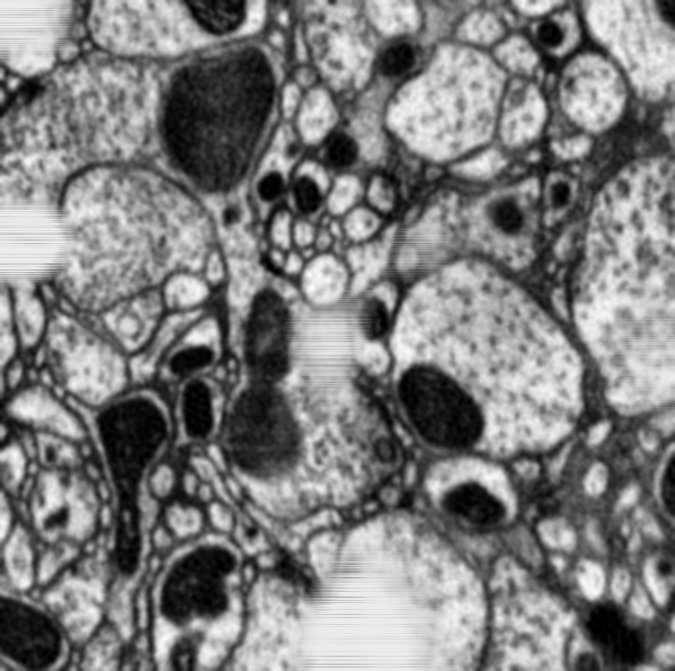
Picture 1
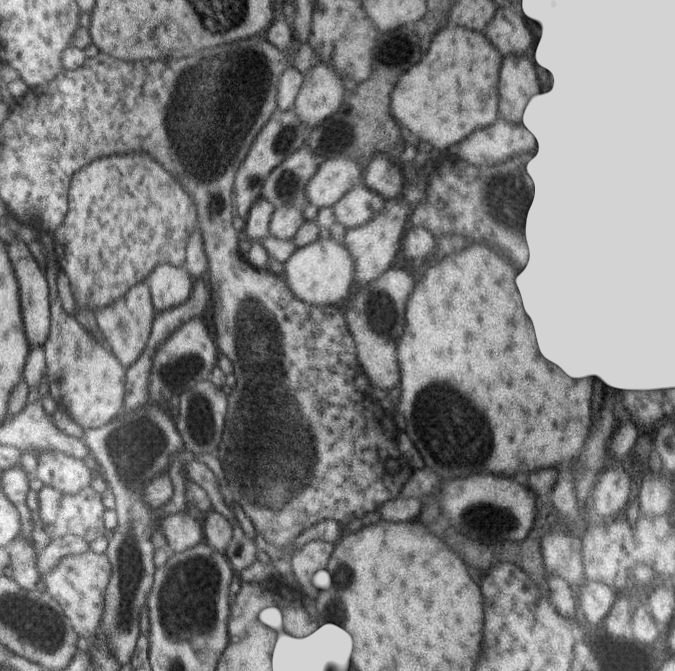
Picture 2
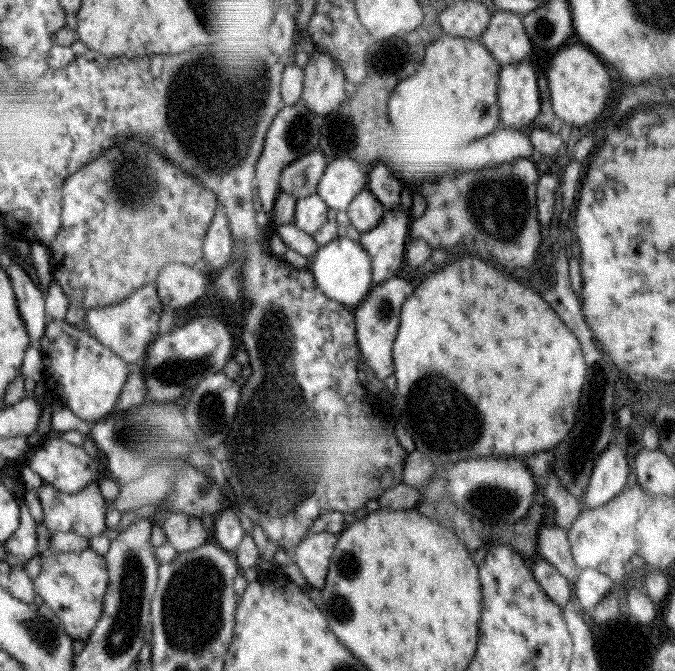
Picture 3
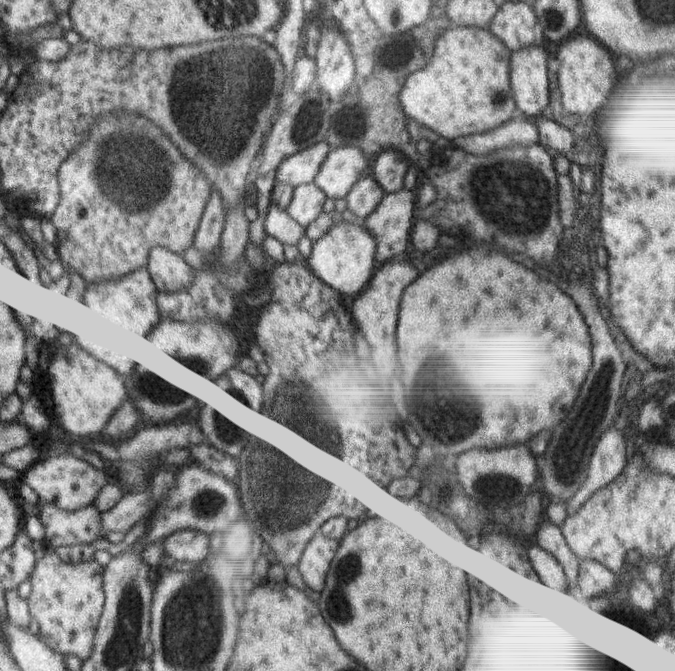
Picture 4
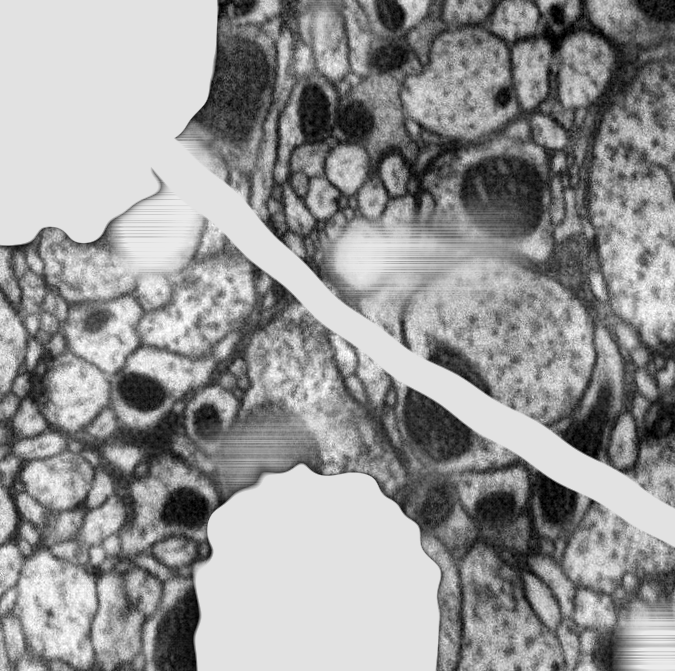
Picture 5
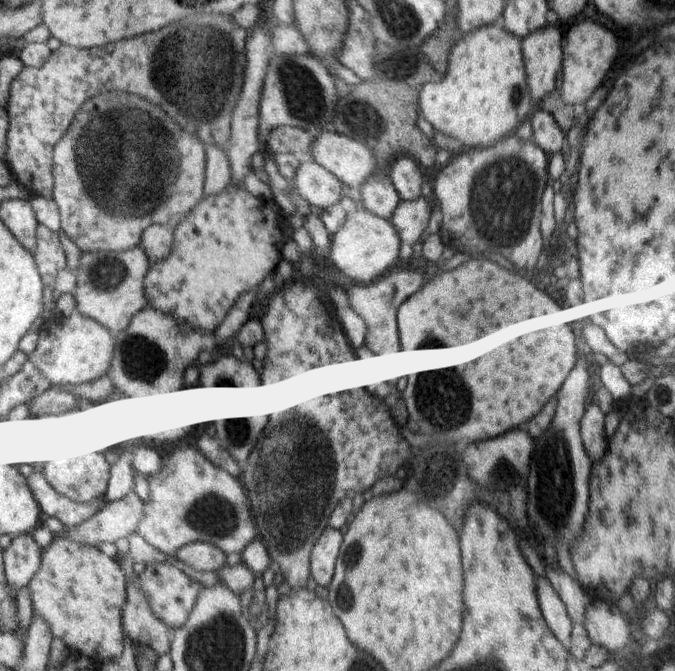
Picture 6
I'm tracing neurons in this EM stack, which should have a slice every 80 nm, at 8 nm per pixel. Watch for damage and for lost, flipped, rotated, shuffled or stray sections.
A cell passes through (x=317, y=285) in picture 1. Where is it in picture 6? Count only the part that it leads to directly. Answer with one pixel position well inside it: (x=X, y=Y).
(x=369, y=248)

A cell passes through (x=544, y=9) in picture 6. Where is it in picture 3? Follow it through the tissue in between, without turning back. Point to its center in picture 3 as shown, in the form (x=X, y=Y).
(x=506, y=37)

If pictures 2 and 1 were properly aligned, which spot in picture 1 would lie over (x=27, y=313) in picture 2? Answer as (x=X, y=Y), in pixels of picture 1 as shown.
(x=23, y=310)

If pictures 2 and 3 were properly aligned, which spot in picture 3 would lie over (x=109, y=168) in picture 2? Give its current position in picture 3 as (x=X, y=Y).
(x=105, y=175)

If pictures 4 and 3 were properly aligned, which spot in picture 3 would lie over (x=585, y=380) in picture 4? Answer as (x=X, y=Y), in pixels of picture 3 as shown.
(x=580, y=390)

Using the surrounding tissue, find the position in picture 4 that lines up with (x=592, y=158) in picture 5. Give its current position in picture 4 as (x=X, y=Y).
(x=601, y=164)

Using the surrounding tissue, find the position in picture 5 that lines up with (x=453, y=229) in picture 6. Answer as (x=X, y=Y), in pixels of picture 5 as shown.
(x=448, y=223)

